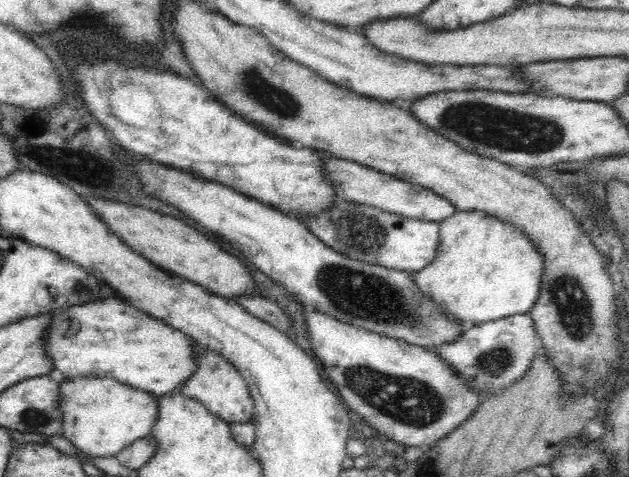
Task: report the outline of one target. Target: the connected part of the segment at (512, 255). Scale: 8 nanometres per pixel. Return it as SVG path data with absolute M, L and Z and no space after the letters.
M476 211L456 212L439 223L439 242L436 256L423 270L414 271L413 282L424 297L440 305L442 313L471 326L498 320L515 314L528 313L538 298L538 285L544 269L540 250L520 230L512 225L489 218Z

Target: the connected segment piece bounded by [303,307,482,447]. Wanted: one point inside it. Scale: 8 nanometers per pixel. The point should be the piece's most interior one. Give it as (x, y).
(410, 395)

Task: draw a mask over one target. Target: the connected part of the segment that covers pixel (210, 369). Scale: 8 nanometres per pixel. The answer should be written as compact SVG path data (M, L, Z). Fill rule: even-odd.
M195 344L194 361L196 368L188 378L180 384L180 393L188 399L194 399L214 413L218 418L228 422L248 422L254 416L254 403L248 390L246 381L238 372L238 369L227 361L221 354L209 350L206 347L200 347Z

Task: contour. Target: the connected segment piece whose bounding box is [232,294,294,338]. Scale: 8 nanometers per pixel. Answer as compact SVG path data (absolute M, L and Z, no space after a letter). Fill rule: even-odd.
M236 294L236 296L232 296L232 301L236 301L248 314L281 330L286 337L294 337L294 322L290 320L290 316L284 314L284 310L276 302L246 294Z

